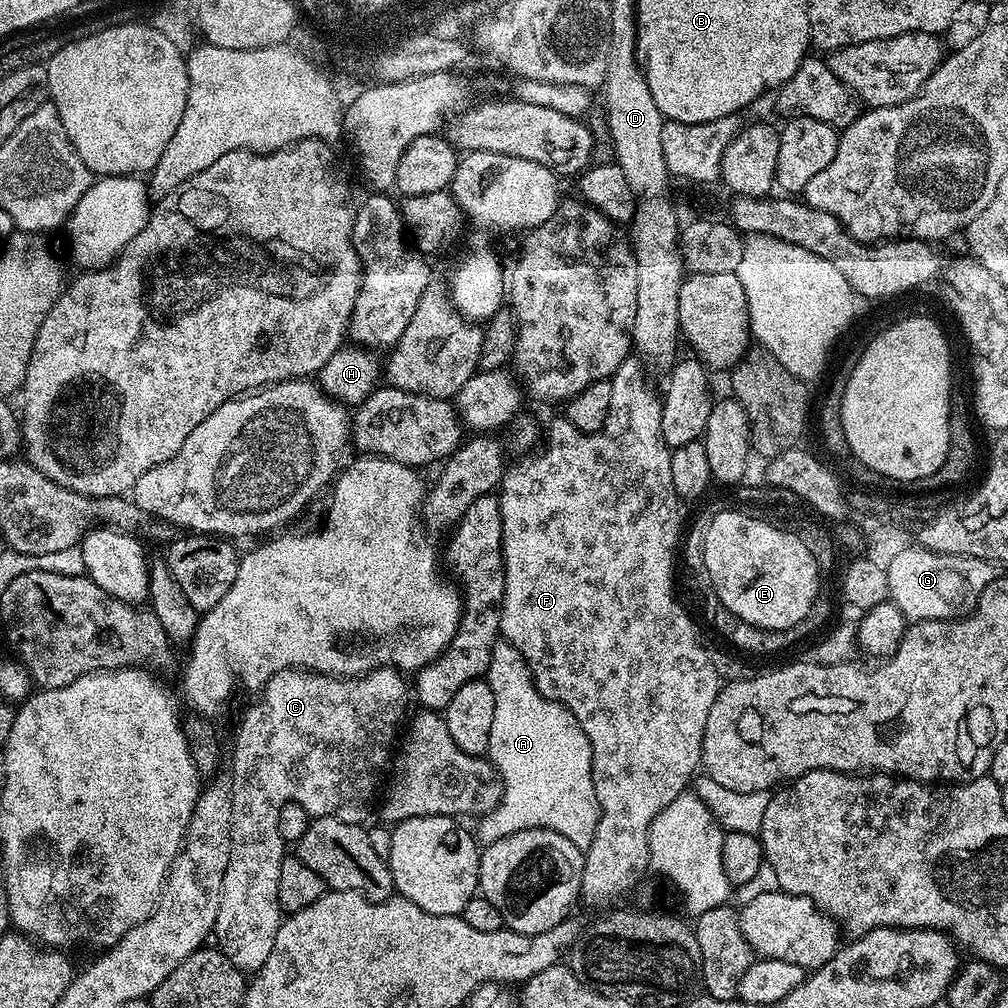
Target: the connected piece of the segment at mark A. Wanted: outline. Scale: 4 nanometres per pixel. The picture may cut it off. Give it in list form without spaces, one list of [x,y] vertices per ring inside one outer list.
[[[497,639],[486,679],[490,690],[494,690],[494,726],[490,726],[490,746],[486,756],[500,771],[504,793],[499,806],[479,821],[481,824],[478,830],[476,829],[479,843],[487,846],[527,828],[553,828],[556,833],[562,834],[580,849],[587,849],[593,840],[599,816],[597,792],[593,782],[592,744],[588,735],[580,728],[576,715],[570,709],[557,700],[546,699],[536,689],[531,668],[510,641]]]

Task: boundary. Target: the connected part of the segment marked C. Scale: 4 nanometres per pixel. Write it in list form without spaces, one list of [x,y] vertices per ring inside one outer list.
[[[393,667],[375,668],[366,676],[337,676],[320,670],[287,668],[275,672],[264,683],[260,701],[250,705],[248,713],[241,718],[230,765],[234,802],[230,862],[226,862],[226,878],[222,878],[222,898],[214,929],[215,935],[220,935],[219,947],[235,968],[261,968],[266,958],[270,958],[270,950],[274,950],[274,938],[278,938],[282,923],[278,870],[286,854],[286,842],[278,834],[278,810],[291,800],[298,800],[303,808],[312,810],[316,800],[320,800],[319,815],[338,814],[352,824],[364,820],[368,803],[380,784],[380,775],[383,772],[385,775],[393,759],[398,733],[409,715],[410,684],[403,679],[407,680]]]

